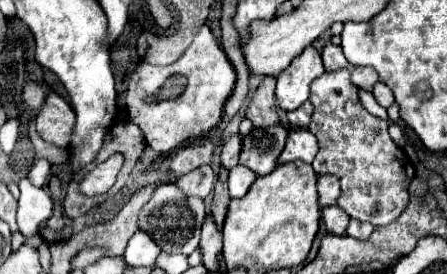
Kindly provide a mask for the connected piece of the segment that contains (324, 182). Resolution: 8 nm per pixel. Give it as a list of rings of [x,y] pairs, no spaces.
[[[318,175],[318,205],[328,207],[334,205],[338,195],[340,195],[340,181],[336,175]]]

